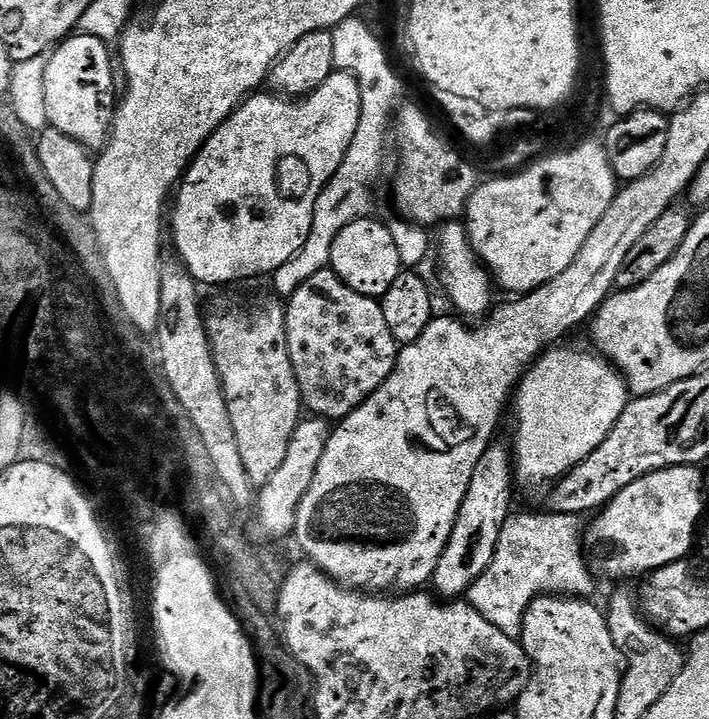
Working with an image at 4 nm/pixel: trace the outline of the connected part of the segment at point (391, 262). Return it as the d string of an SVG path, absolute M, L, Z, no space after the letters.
M365 218L350 222L332 243L331 271L350 290L363 296L382 298L390 286L394 286L394 278L402 271L398 246L392 237L391 227L386 223L379 224L376 218Z

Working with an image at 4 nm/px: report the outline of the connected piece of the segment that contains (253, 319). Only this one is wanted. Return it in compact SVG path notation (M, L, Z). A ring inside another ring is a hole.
M271 299L254 305L249 312L216 312L206 320L220 387L224 390L230 422L234 422L234 438L238 438L238 454L242 454L242 466L246 466L246 474L256 490L270 482L282 462L286 462L286 450L290 450L292 435L302 419L298 378L294 378L294 366L286 342L286 308L279 299Z

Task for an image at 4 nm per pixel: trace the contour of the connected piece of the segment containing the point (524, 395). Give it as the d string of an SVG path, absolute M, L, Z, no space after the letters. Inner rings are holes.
M552 346L547 349L537 359L536 363L520 377L520 383L514 392L514 408L516 404L516 437L510 440L510 451L514 457L514 476L517 481L520 480L524 484L540 484L543 480L547 482L555 482L560 477L565 476L574 466L578 466L590 454L594 454L594 450L598 446L602 446L602 442L606 438L606 434L610 434L610 430L614 426L614 422L618 422L618 418L622 414L622 410L628 404L630 393L627 384L624 383L623 376L604 359L603 356L595 351L584 348L560 348L564 346Z

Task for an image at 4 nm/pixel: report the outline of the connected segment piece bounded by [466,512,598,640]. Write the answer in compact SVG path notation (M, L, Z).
M524 512L521 516L509 515L502 526L502 534L498 534L498 546L494 550L494 558L490 558L490 566L471 586L466 593L467 603L471 604L490 626L498 626L502 634L515 640L520 639L522 622L528 607L540 596L570 596L573 598L592 598L596 592L597 577L588 568L582 547L582 522L580 516L571 516L561 512L552 512L548 516L531 516Z

